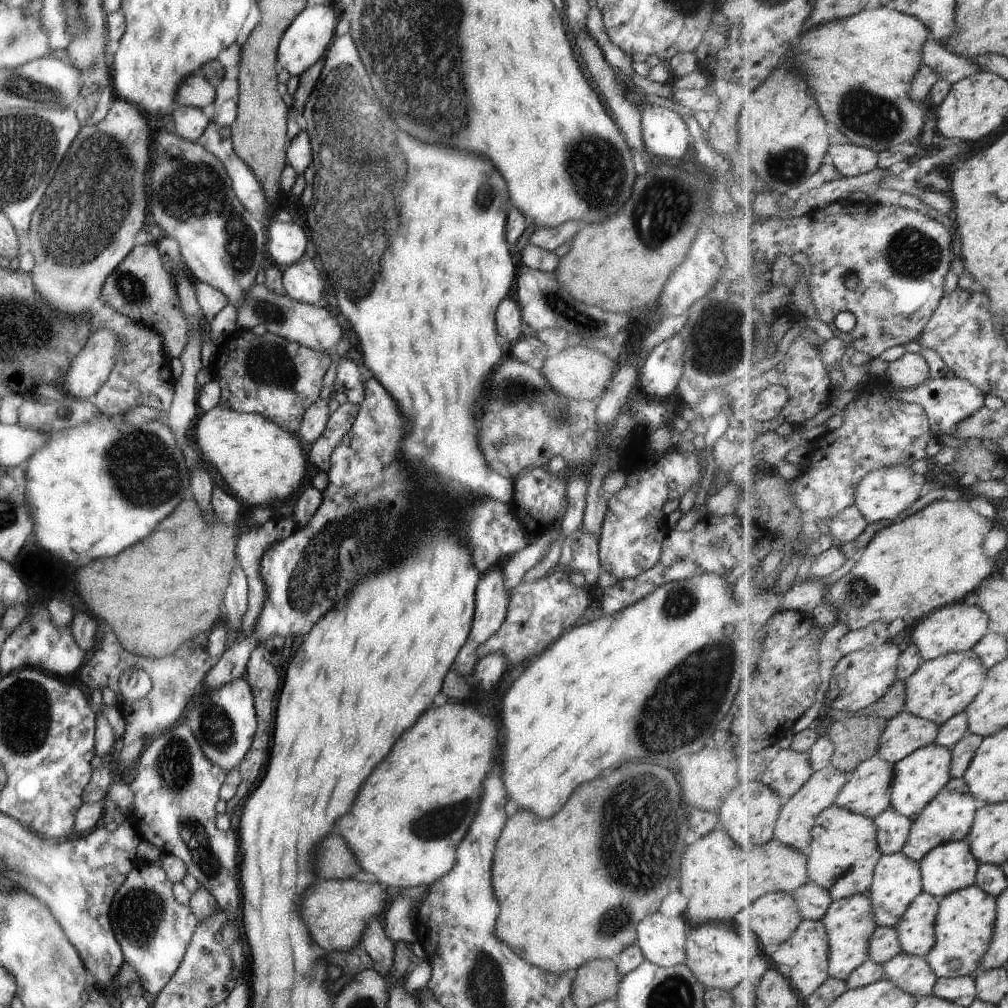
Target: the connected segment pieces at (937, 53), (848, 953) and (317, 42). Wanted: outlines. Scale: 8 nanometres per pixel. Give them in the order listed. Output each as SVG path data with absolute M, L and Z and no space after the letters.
M930 38L924 46L922 55L925 65L931 65L931 68L934 68L942 79L947 79L953 85L976 72L983 71L967 57L956 55L946 45L933 38Z
M861 893L838 901L834 900L822 921L826 926L831 946L829 974L833 978L847 981L857 968L870 960L869 943L878 927L872 900L868 895Z
M318 4L306 6L289 23L285 32L281 35L276 48L276 62L278 69L286 70L290 75L299 76L309 66L315 64L321 58L332 41L335 25L339 18L330 5Z

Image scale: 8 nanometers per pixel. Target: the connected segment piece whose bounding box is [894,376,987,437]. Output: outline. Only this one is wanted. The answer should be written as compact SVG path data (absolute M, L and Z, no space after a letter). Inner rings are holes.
M957 376L952 378L941 377L940 379L931 379L925 381L917 388L908 388L907 390L897 390L894 398L904 403L917 403L921 405L929 417L929 424L935 436L948 434L950 437L956 437L956 428L959 422L973 416L980 408L986 406L984 392L976 387L967 379Z

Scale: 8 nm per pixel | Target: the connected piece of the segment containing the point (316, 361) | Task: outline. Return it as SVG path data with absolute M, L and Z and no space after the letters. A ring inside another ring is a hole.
M238 329L235 333L230 335L229 340L225 344L219 345L216 348L216 356L212 364L209 366L208 370L213 378L217 380L220 386L220 397L219 397L219 406L222 406L223 409L231 409L240 413L255 413L269 419L273 424L280 426L283 430L287 432L296 434L299 430L300 422L305 412L305 409L315 400L318 399L319 390L321 390L321 378L327 368L331 364L331 359L329 359L328 353L323 353L321 351L314 351L310 348L304 347L299 343L289 342L283 337L278 337L277 335L268 333L265 331L262 335L254 335L249 329Z

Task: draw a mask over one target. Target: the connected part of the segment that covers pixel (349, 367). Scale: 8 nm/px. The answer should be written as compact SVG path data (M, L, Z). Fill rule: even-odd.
M339 358L333 385L333 393L345 394L346 400L358 405L364 399L364 380L359 368L349 359Z

